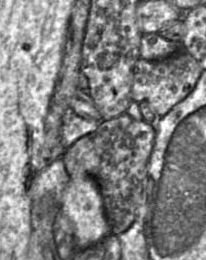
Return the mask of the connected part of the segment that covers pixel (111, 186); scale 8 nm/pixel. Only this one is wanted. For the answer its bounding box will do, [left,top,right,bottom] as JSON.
[63,113,156,235]

